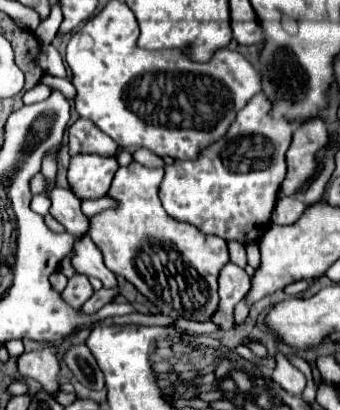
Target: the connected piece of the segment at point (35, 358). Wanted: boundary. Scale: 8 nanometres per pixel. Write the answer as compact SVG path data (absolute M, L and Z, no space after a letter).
M43 349L33 353L23 353L19 357L19 373L37 379L43 383L43 387L53 393L59 389L57 375L59 375L59 361L55 357L55 349Z

